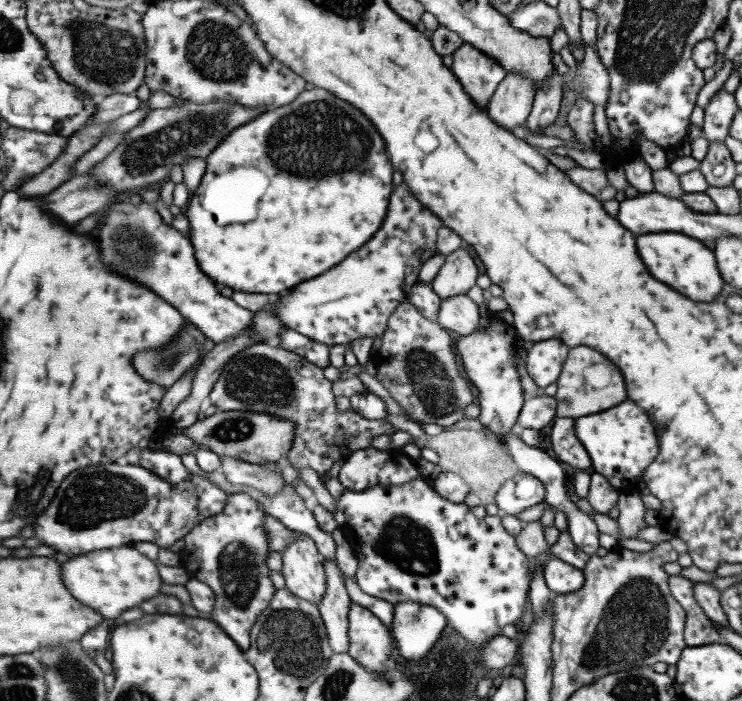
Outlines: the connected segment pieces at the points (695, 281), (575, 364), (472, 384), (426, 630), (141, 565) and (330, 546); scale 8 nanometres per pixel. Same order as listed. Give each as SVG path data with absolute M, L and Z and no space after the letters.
M653 232L653 234L641 234L635 236L639 258L643 260L649 274L677 290L679 294L687 296L693 302L713 302L721 292L725 282L719 276L717 262L713 250L705 248L701 240L695 240L691 236L683 236L679 232Z
M577 346L567 352L567 360L555 384L557 384L557 394L553 396L557 400L555 418L595 416L599 412L615 408L617 404L623 404L623 400L629 398L627 386L623 384L623 378L615 364L589 346Z
M495 314L491 316L489 326L475 330L469 336L459 336L455 342L455 352L459 356L459 366L463 370L465 380L469 382L469 388L479 390L479 422L489 428L503 444L503 436L507 436L511 430L517 430L517 418L523 408L523 396L525 392L519 386L519 376L513 366L513 354L515 354L515 328L499 322Z
M405 602L395 606L393 638L405 660L423 660L447 632L447 618L435 606Z
M133 546L105 548L73 556L71 562L63 564L63 578L67 580L67 584L71 584L71 592L75 592L75 596L85 606L93 608L107 620L121 618L125 610L141 608L147 600L159 596L163 586L157 562L143 556Z
M183 454L183 456L179 456L179 458L181 458L181 462L183 462L183 466L187 468L189 474L197 474L197 476L203 476L203 478L215 482L215 484L217 484L221 490L225 490L229 496L239 494L239 492L247 492L247 494L255 496L255 498L263 504L263 508L267 508L267 512L269 512L271 516L279 518L279 520L281 520L285 526L289 526L291 530L299 530L299 532L303 532L303 534L311 536L311 538L317 542L317 546L319 546L319 550L321 550L321 554L323 554L325 558L337 560L337 556L335 556L335 554L337 554L337 544L335 544L331 532L325 532L325 530L319 526L315 512L311 512L311 510L305 506L303 496L297 496L297 490L295 490L293 486L287 486L279 496L267 496L265 492L261 492L261 490L257 490L257 488L253 488L253 486L237 486L237 484L231 484L231 482L225 478L225 474L221 474L221 472L217 472L217 470L215 470L215 472L203 472L203 470L199 468L199 464L197 464L195 454Z

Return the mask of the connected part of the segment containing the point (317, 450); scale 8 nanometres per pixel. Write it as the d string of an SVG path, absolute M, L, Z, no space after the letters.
M267 342L247 348L227 364L215 390L211 392L209 404L221 412L267 412L295 422L297 432L287 462L295 470L305 466L315 468L321 476L325 476L335 462L347 460L357 450L371 448L377 436L395 434L389 420L369 420L353 408L339 412L335 396L333 382L325 378L325 370L321 366L309 362L293 350L281 348L277 342Z

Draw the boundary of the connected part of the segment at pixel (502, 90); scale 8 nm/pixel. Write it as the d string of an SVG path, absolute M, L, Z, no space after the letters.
M511 72L497 86L485 110L503 130L517 134L519 126L523 126L531 114L533 98L535 98L533 80L523 74Z

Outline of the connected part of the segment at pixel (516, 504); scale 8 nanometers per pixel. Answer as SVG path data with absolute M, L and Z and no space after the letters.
M517 472L509 478L493 496L497 510L507 516L515 516L525 512L531 506L537 506L545 500L545 486L541 480L527 472Z

